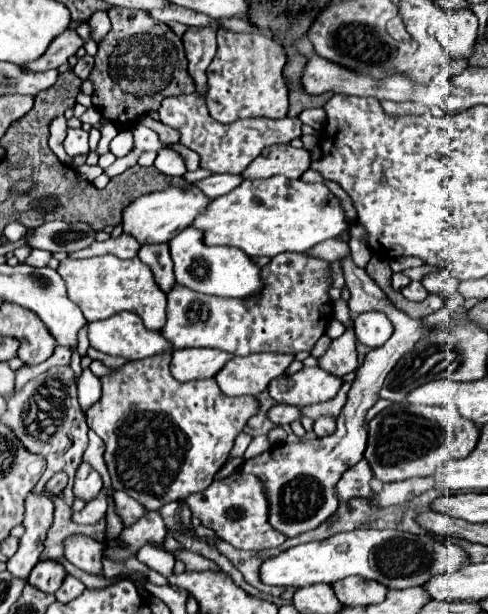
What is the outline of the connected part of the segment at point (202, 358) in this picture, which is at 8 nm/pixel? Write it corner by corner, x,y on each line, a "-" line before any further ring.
182,348
172,354
172,376
178,382
190,382
198,378
212,378
234,356
216,348

